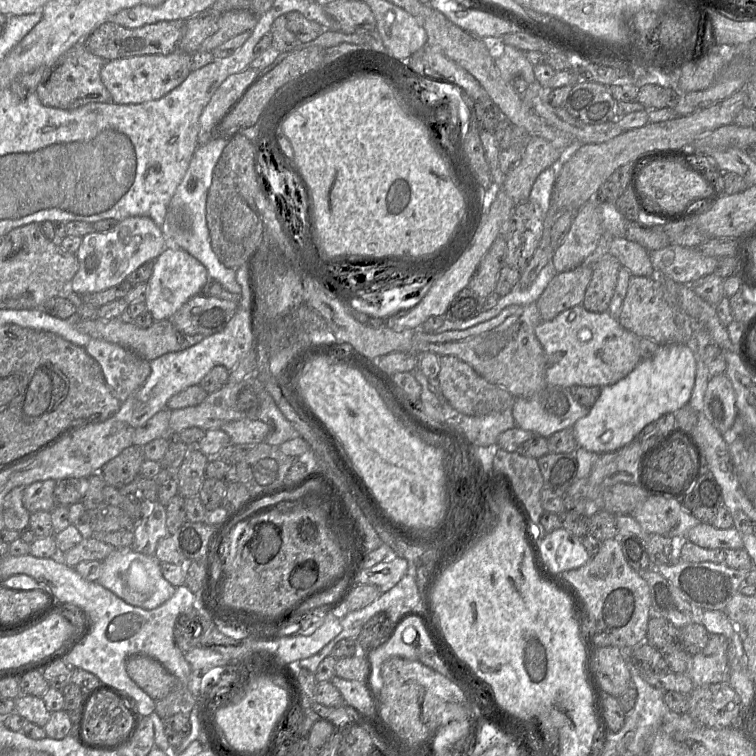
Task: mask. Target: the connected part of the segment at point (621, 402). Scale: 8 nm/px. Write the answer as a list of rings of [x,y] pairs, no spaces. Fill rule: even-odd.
[[[659,344],[651,358],[644,358],[624,378],[604,386],[589,413],[576,421],[577,446],[603,454],[618,450],[637,439],[645,426],[689,402],[696,377],[695,353],[687,344]]]

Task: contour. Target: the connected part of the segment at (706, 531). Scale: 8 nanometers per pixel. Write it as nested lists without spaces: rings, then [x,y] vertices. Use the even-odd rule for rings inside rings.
[[[700,522],[684,534],[684,540],[709,549],[744,548],[742,538],[736,528],[718,529],[711,523]]]

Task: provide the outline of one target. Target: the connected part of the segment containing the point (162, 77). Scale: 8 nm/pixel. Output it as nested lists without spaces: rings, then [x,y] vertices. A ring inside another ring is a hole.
[[[175,50],[168,55],[141,55],[106,61],[100,77],[116,104],[158,100],[178,87],[191,73],[192,54]]]

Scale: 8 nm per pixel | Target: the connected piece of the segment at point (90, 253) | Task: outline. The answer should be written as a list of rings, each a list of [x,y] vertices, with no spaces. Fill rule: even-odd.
[[[128,217],[109,232],[93,231],[82,237],[76,252],[79,269],[68,288],[82,295],[116,286],[145,262],[154,261],[166,248],[167,239],[162,229],[148,217]]]

